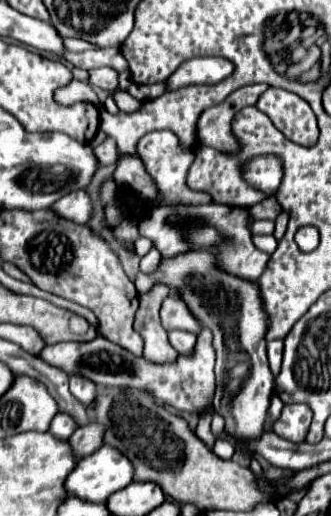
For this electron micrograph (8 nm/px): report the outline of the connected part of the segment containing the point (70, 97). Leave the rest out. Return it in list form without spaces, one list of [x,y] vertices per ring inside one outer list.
[[[70,80],[66,86],[60,86],[60,88],[54,92],[54,100],[56,100],[58,104],[64,104],[64,106],[72,106],[72,104],[76,104],[76,102],[100,104],[100,102],[98,102],[98,96],[96,96],[94,90],[92,90],[92,86],[80,82],[80,80]]]

